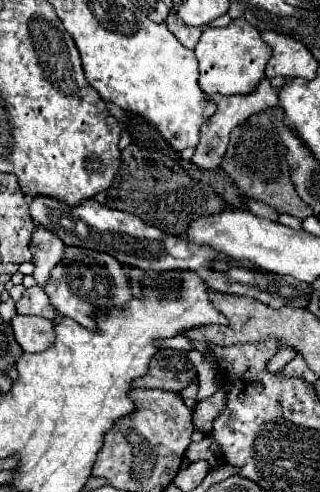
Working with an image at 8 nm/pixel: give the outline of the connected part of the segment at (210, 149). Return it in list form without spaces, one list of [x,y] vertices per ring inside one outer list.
[[[262,79],[260,85],[256,87],[254,93],[250,95],[234,95],[234,97],[220,97],[220,95],[214,95],[214,97],[208,97],[208,101],[214,101],[216,103],[216,113],[206,121],[202,123],[202,129],[200,129],[200,143],[194,151],[194,157],[192,161],[204,169],[216,169],[224,157],[224,151],[226,151],[226,145],[228,145],[228,135],[230,131],[242,123],[246,117],[250,117],[252,113],[258,113],[262,109],[268,109],[268,107],[276,107],[278,105],[278,93],[276,89],[270,85],[268,79]]]

